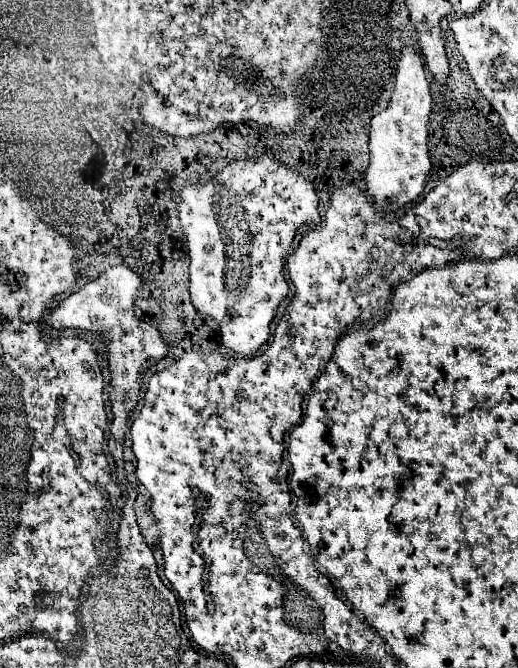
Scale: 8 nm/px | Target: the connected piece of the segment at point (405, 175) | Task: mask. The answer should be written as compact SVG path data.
M411 47L403 49L401 61L397 65L395 77L395 93L391 103L385 111L371 119L371 133L369 133L369 167L365 173L367 193L373 197L375 205L385 211L395 211L419 197L423 191L429 171L431 171L431 157L427 149L427 123L431 113L431 91L427 69L421 59Z

